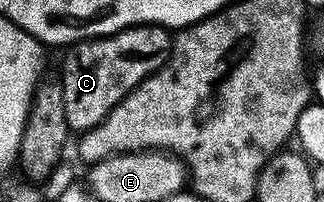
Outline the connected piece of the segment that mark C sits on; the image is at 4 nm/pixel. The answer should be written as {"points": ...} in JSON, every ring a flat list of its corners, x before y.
{"points":[[152,24,126,28,115,36,84,40,73,45,65,53,66,65,60,77,71,133,81,134,100,126,100,122,104,122,104,118,108,118,108,114,112,114,112,110,132,94,132,90,170,61,173,49,174,36,167,29]]}

